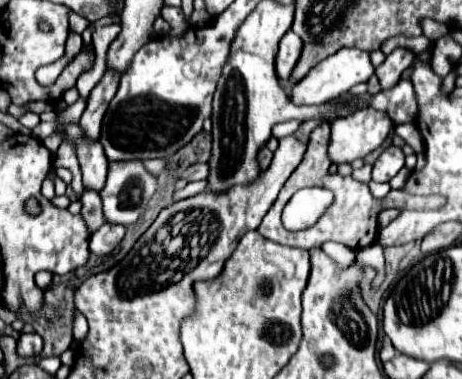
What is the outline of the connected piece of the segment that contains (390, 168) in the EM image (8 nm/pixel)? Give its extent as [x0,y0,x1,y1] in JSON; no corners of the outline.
[372,147,404,183]

